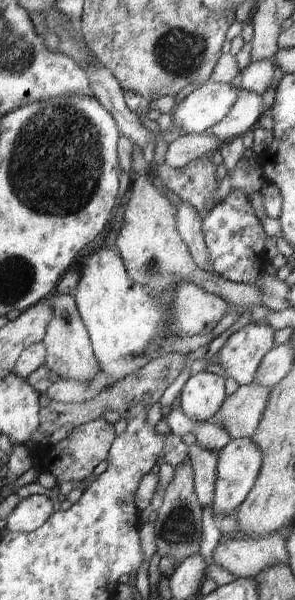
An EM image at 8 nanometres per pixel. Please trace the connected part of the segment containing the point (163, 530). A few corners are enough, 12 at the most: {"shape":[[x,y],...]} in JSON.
{"shape":[[190,458],[166,488],[155,542],[182,564],[205,554],[202,505]]}

